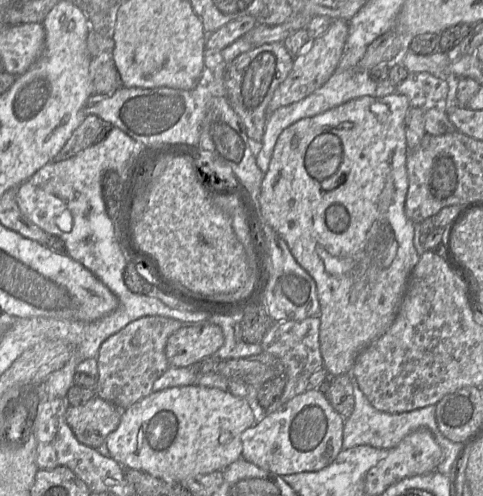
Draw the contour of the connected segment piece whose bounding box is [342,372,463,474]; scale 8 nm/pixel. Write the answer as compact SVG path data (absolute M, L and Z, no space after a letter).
M349 372L349 381L353 388L354 409L348 418L344 418L343 449L349 449L358 445L369 445L379 449L390 450L395 447L406 435L414 430L418 428L427 428L431 431L435 441L441 447L443 452L443 462L439 464L436 470L442 474L450 473L463 445L461 443L455 443L448 440L439 431L435 415L435 405L429 405L398 414L382 412L371 405L367 397L359 388L352 372Z

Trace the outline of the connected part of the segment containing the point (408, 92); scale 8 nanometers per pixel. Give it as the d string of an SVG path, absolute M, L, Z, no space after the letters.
M409 72L408 76L396 85L396 92L407 96L410 106L427 109L433 106L442 106L447 102L449 83L446 77L434 76L428 72Z

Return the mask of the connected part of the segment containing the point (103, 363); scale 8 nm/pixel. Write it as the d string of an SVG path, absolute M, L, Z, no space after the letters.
M144 316L127 324L107 338L97 354L98 382L96 396L121 410L150 395L153 385L170 367L165 347L168 338L184 324L163 316Z

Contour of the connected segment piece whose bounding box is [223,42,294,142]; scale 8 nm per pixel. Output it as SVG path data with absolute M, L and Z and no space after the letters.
M282 43L264 44L240 54L232 60L223 74L227 100L245 127L248 138L260 142L267 123L267 107L275 90L287 78L294 57Z

